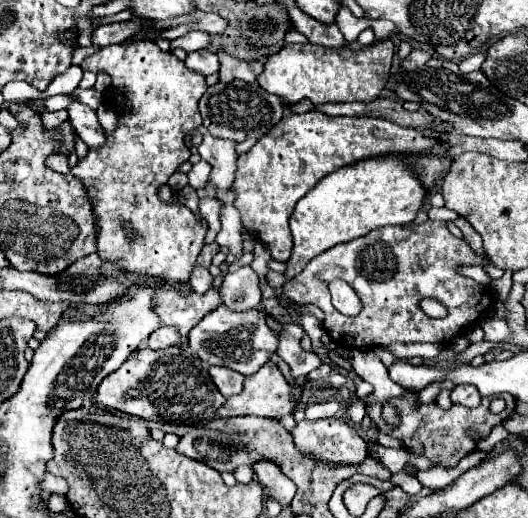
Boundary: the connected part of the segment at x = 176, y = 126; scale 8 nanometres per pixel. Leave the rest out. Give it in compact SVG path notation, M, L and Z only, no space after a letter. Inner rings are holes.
M147 38L105 46L89 56L81 68L103 70L111 76L111 94L105 100L119 112L119 128L107 132L107 146L103 150L89 150L87 158L79 160L75 168L69 168L67 156L59 152L47 158L47 166L53 166L57 172L71 172L83 180L89 200L97 208L95 214L99 216L101 232L97 248L101 260L117 260L129 272L187 282L205 244L207 224L195 218L187 206L161 202L157 190L191 156L183 138L185 130L201 126L197 102L207 90L207 82L203 74L187 70L183 60L159 50ZM127 224L139 234L133 242L127 240Z

